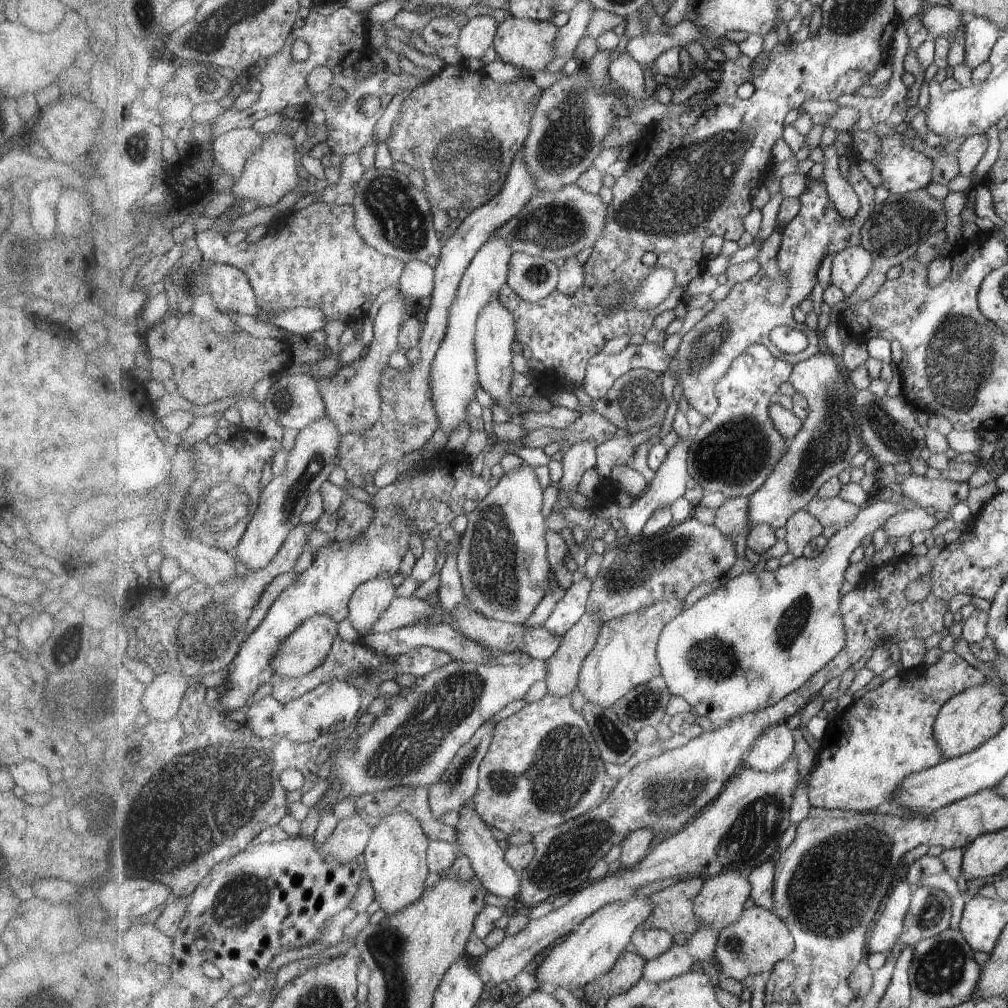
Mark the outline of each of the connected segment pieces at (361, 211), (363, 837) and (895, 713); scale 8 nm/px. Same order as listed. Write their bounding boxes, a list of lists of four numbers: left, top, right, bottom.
[[353,166,445,268],[318,812,374,864],[808,651,991,813]]

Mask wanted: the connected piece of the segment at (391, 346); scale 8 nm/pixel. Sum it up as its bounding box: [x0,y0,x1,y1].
[316,297,407,435]

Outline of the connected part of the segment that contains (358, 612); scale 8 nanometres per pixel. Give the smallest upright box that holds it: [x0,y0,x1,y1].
[349,574,397,639]

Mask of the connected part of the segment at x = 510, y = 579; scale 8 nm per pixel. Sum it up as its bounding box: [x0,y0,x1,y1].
[458,465,552,625]

